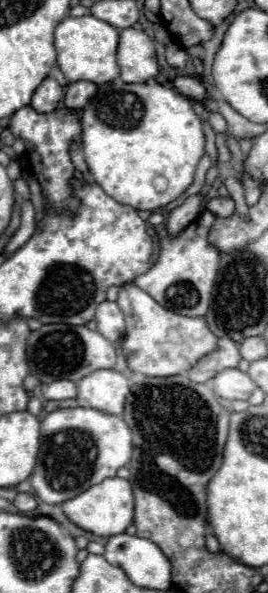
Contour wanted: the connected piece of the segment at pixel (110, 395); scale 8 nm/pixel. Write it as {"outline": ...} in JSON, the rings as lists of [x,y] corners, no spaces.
{"outline":[[[98,369],[78,381],[78,405],[94,407],[104,413],[120,415],[126,395],[130,393],[130,381],[114,369]]]}

